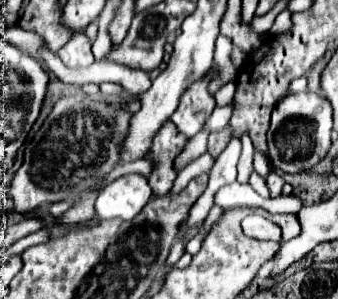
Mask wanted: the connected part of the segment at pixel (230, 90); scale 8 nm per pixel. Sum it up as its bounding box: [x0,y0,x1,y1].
[216,80,236,106]

